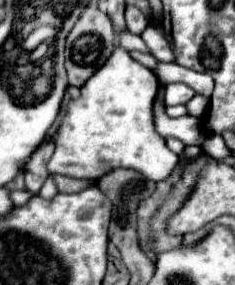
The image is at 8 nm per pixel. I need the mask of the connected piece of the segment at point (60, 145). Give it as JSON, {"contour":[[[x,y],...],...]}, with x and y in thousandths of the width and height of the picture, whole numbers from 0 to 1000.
{"contour":[[[502,161],[451,232],[349,302],[340,344],[298,358],[289,400],[238,477],[238,526],[204,568],[204,604],[298,625],[426,632],[443,611],[536,582],[604,604],[655,639],[706,632],[766,554],[655,456],[647,365],[672,302],[681,288],[664,260],[562,211],[562,196]]]}

